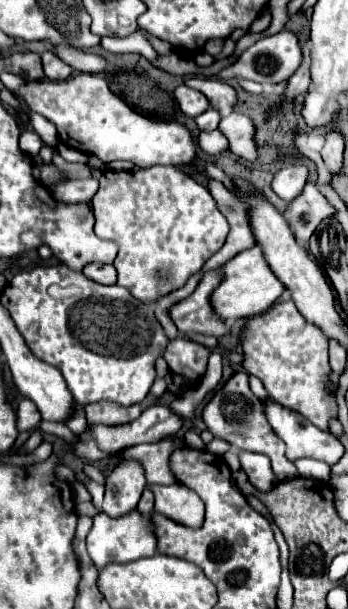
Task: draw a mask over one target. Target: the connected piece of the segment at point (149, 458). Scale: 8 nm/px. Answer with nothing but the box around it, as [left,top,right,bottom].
[120,438,174,484]

